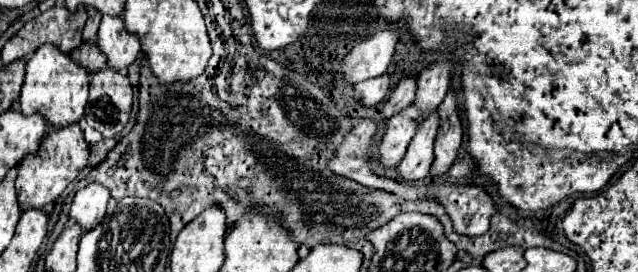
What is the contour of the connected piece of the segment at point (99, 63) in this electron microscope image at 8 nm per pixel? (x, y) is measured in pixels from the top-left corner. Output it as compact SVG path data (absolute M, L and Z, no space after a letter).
M82 41L82 45L78 45L70 55L74 61L80 61L88 69L88 73L94 73L96 69L102 69L106 65L106 57L98 43Z

